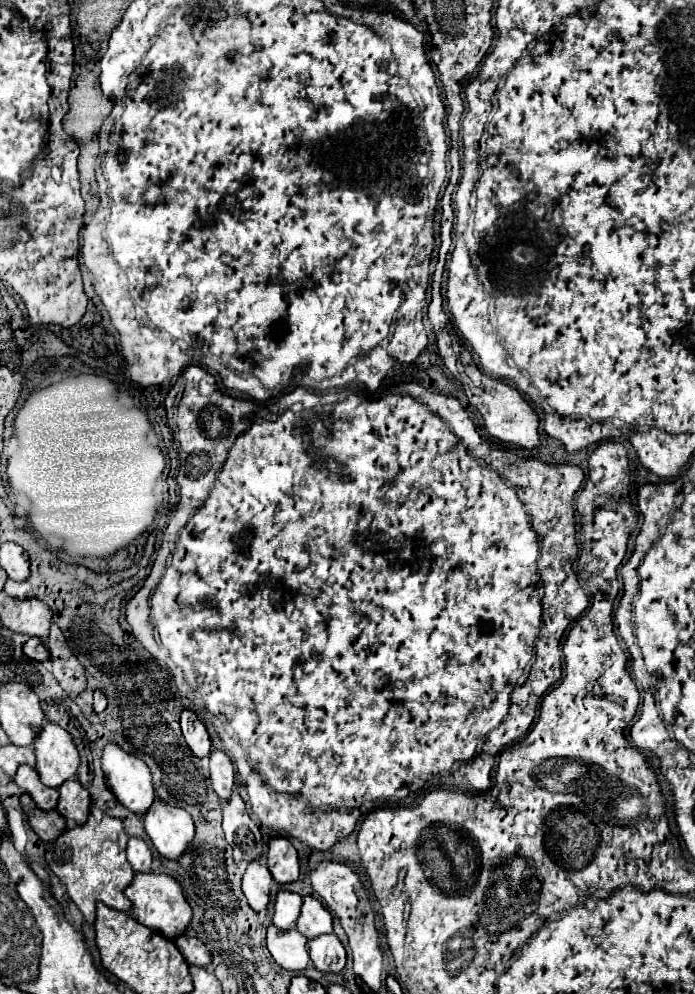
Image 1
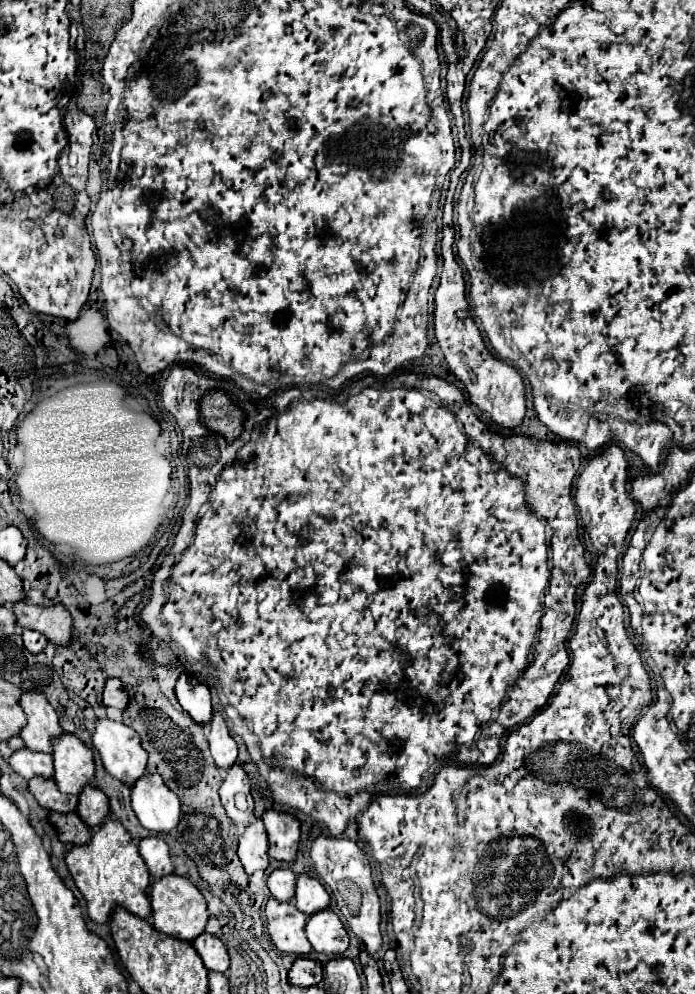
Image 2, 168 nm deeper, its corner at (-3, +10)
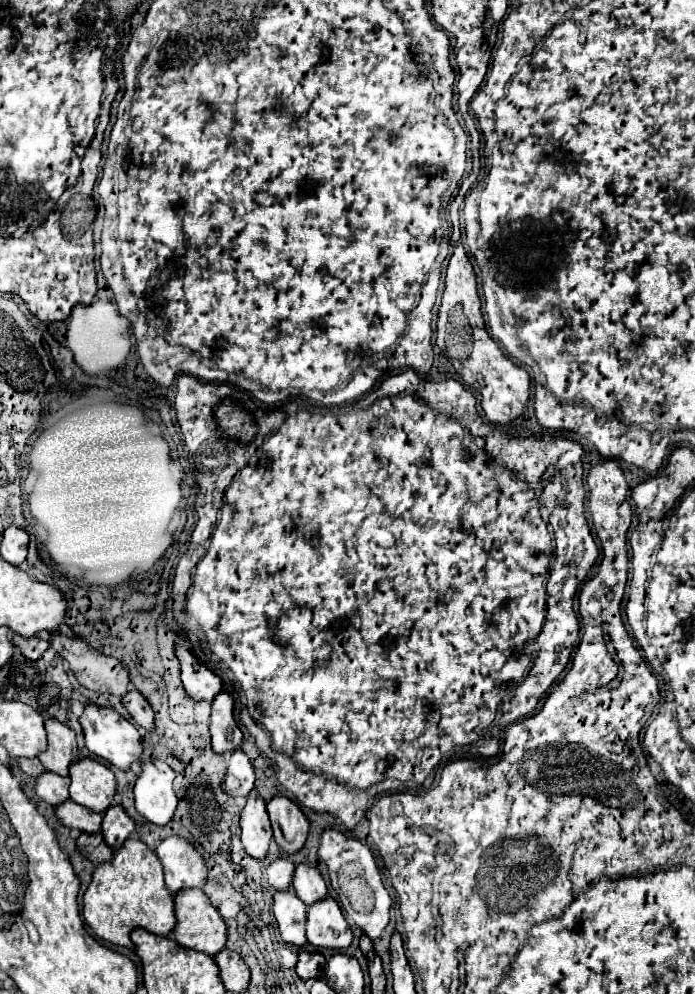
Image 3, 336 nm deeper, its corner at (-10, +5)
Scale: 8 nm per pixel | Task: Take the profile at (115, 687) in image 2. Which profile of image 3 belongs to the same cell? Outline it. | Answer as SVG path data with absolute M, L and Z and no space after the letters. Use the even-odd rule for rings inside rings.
M130 691L122 697L122 703L124 707L128 709L128 713L132 715L134 723L144 727L146 731L154 731L154 711L150 707L150 703L138 693L138 691Z

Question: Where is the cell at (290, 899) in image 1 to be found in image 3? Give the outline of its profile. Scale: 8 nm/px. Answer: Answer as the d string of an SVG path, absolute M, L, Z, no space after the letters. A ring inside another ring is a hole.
M274 859L268 869L268 883L276 889L276 891L284 891L292 885L292 875L294 875L294 863L290 859Z

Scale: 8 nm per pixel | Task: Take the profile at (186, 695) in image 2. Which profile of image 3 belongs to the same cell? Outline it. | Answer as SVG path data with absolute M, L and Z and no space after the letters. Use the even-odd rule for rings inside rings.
M180 635L176 645L174 645L174 653L182 665L182 683L188 691L188 695L194 701L212 701L214 695L218 695L218 691L222 691L222 679L212 673L206 663L198 661L196 655L190 651L190 641L188 637Z

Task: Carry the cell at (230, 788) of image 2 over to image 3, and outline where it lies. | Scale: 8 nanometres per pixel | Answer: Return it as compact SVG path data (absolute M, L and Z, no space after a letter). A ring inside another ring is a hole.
M242 749L232 751L222 789L232 797L250 795L254 789L254 767Z

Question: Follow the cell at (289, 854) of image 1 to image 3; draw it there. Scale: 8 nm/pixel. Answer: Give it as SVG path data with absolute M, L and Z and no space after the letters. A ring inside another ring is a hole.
M276 795L268 803L268 815L274 829L274 839L286 853L296 853L306 843L308 819L302 809L284 795Z

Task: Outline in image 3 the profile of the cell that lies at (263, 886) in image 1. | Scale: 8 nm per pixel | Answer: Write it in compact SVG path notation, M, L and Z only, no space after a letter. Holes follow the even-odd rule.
M246 797L246 805L240 811L240 829L246 851L256 859L264 859L268 843L272 839L272 827L266 813L266 801L262 797Z

